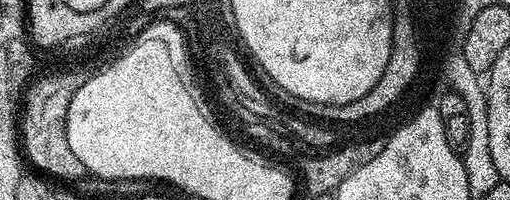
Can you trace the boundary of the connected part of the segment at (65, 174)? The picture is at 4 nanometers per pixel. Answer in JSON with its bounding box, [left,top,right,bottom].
[21,72,84,182]

